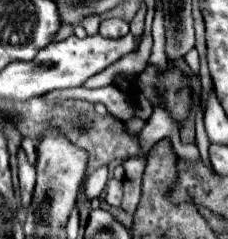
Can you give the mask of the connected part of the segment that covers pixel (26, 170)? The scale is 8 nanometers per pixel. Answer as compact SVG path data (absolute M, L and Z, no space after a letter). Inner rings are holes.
M23 148L17 150L17 162L19 162L19 186L21 186L21 198L23 198L23 206L29 204L31 200L31 192L35 186L35 168L31 166L31 162L27 160L27 154Z

